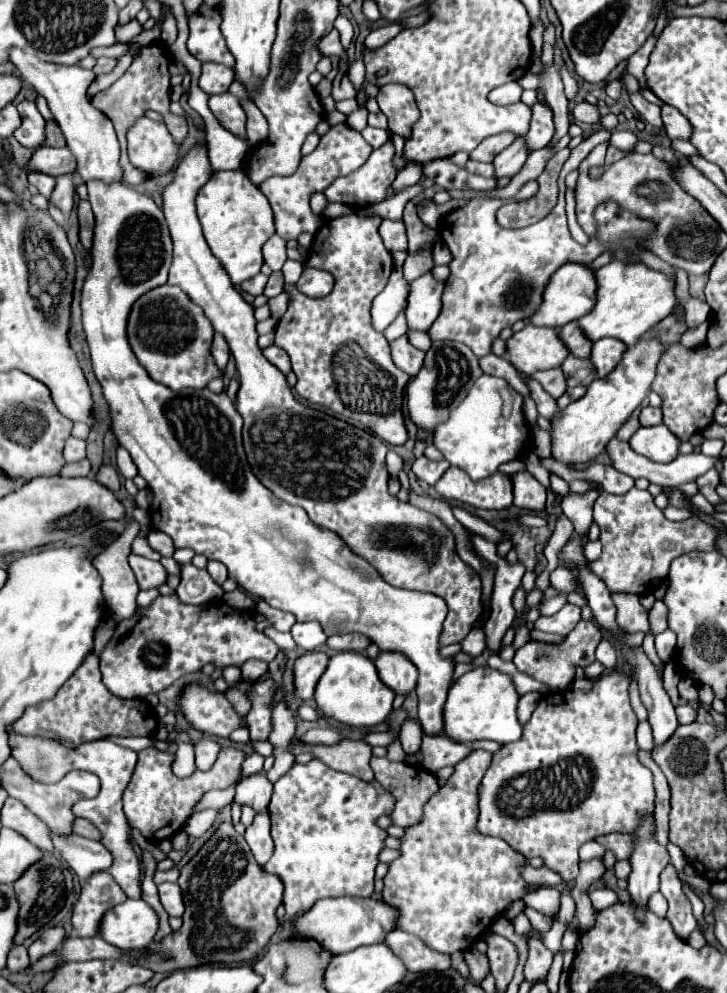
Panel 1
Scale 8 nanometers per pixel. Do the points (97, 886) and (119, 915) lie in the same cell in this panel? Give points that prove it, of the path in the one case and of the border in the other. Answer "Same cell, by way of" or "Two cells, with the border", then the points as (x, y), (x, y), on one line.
Two cells, with the border (98, 935), (100, 922), (102, 921), (105, 911), (107, 909), (110, 909), (111, 907), (117, 906), (118, 904), (123, 904), (127, 899)

